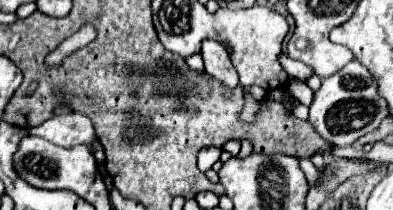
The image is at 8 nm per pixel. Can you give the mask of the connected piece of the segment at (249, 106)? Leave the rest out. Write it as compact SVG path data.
M244 90L244 108L240 114L240 120L244 123L252 123L255 120L258 109L257 100Z

